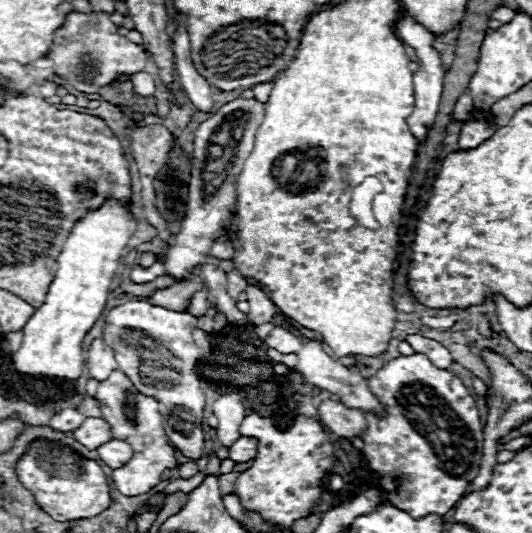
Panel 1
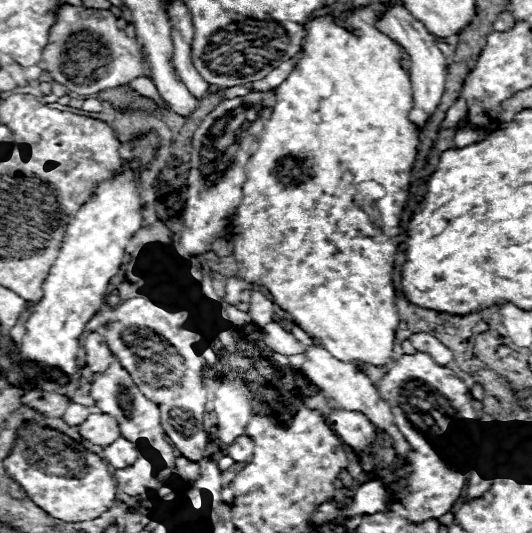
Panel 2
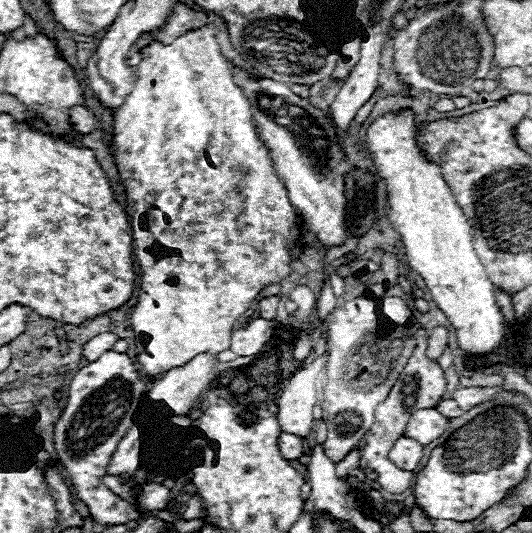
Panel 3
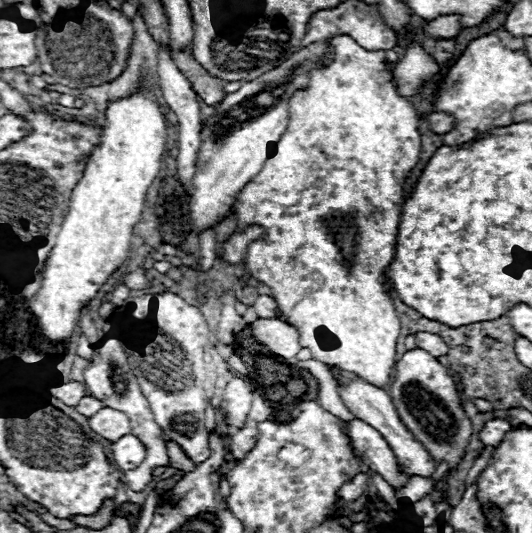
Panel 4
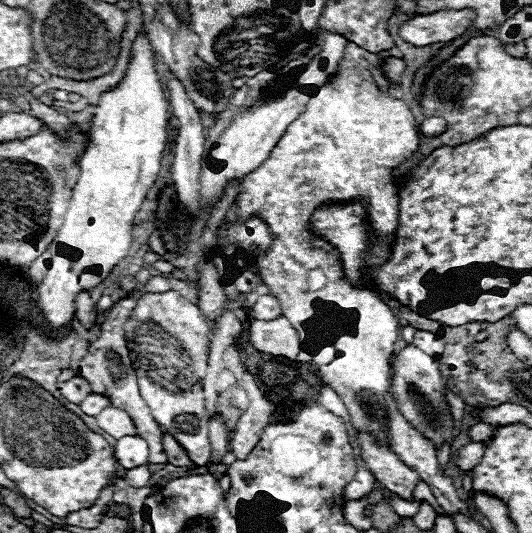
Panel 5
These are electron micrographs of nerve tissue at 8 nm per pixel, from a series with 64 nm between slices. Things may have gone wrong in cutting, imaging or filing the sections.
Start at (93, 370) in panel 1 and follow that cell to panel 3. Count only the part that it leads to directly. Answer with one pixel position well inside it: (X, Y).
(436, 342)

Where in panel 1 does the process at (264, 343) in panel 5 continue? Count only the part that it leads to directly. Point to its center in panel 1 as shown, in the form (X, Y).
(285, 342)

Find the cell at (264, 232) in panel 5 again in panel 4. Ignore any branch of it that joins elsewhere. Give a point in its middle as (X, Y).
(235, 251)

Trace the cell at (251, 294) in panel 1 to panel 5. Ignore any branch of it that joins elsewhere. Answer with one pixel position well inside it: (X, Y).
(268, 308)

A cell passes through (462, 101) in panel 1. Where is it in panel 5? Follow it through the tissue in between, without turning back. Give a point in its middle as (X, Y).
(434, 126)

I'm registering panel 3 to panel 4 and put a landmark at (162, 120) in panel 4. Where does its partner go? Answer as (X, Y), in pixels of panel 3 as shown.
(369, 120)

